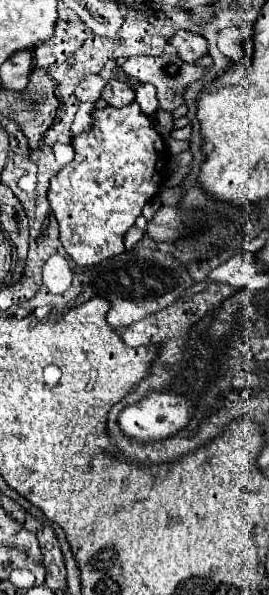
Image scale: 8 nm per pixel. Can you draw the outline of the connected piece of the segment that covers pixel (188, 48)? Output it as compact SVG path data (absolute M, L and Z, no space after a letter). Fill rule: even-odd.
M176 31L176 35L168 41L176 47L178 55L186 63L196 63L200 57L208 53L208 43L202 35L194 35L188 31Z

